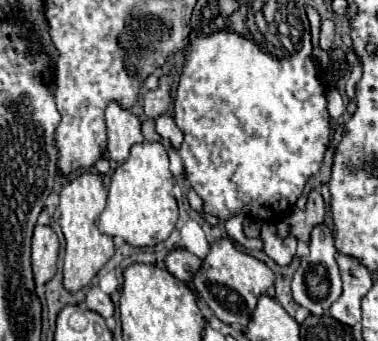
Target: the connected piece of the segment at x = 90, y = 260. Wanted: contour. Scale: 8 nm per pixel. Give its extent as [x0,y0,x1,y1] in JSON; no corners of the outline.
[54,173,114,293]

